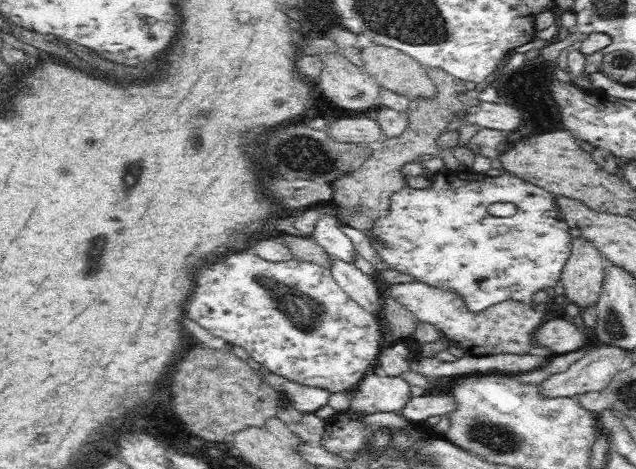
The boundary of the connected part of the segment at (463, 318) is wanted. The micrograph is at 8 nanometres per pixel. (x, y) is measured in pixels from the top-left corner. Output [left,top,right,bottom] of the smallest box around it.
[389,282,546,355]

